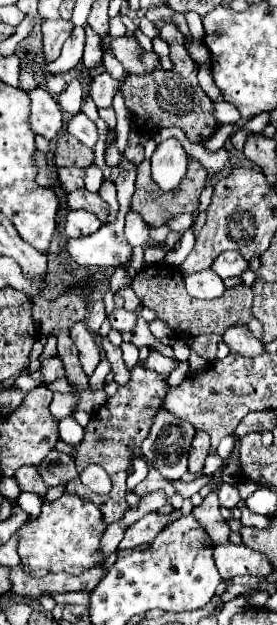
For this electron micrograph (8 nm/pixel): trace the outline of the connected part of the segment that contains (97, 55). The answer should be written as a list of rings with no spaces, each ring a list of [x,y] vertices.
[[[88,24],[85,26],[87,38],[82,63],[85,69],[90,71],[95,65],[97,66],[101,63],[103,52],[100,48],[100,37],[92,31]]]

